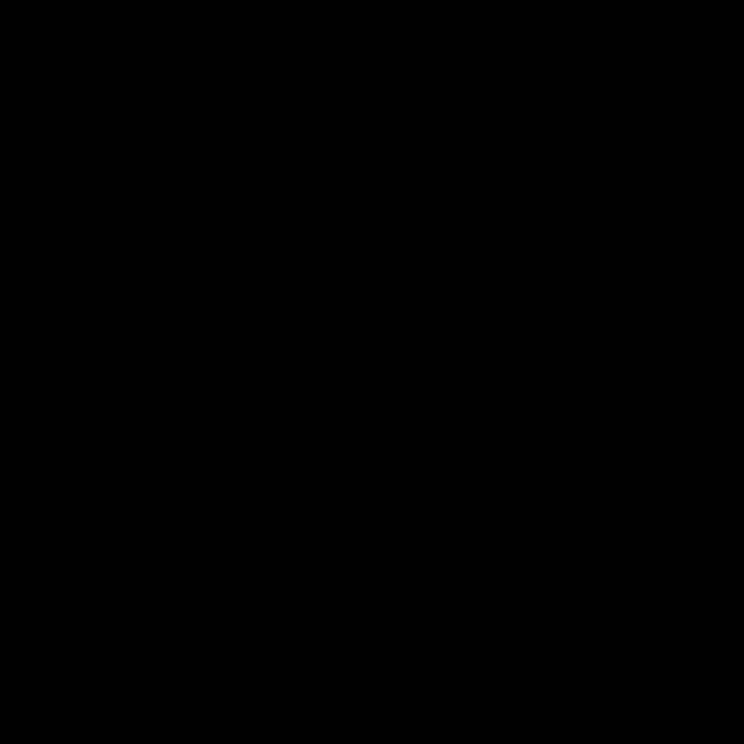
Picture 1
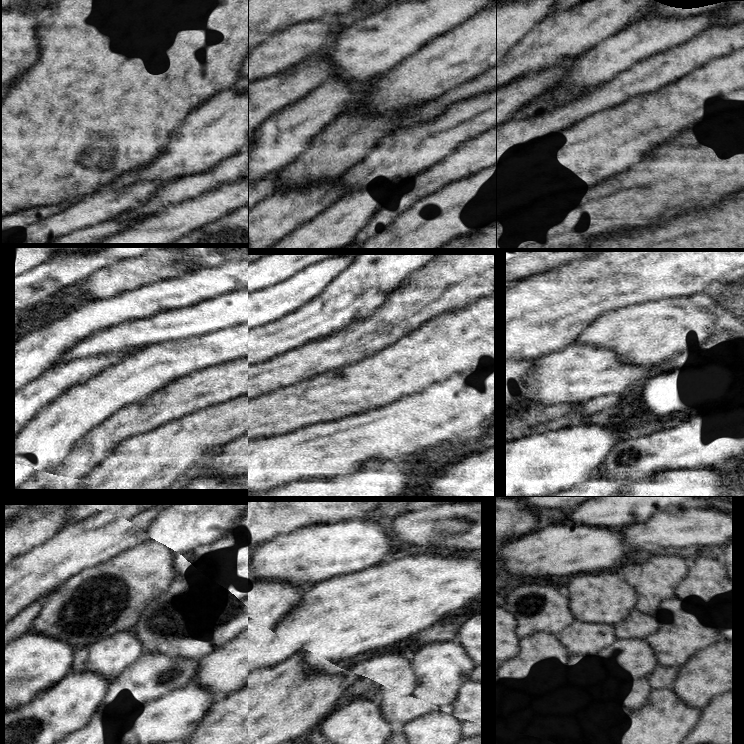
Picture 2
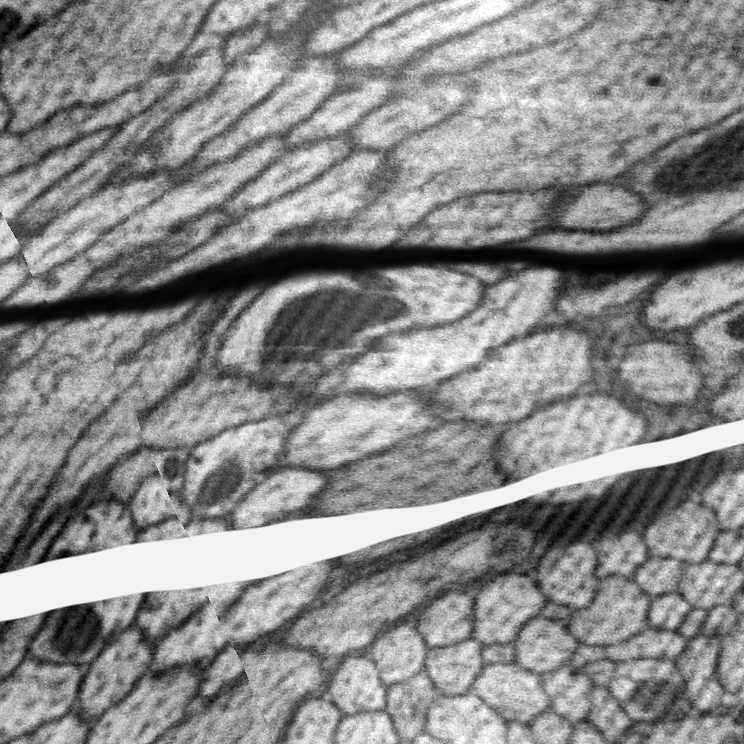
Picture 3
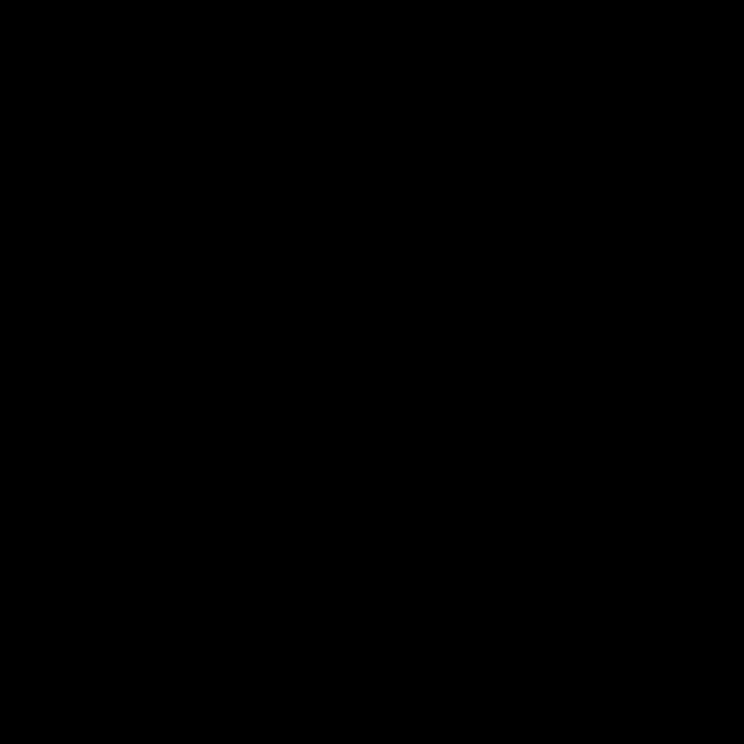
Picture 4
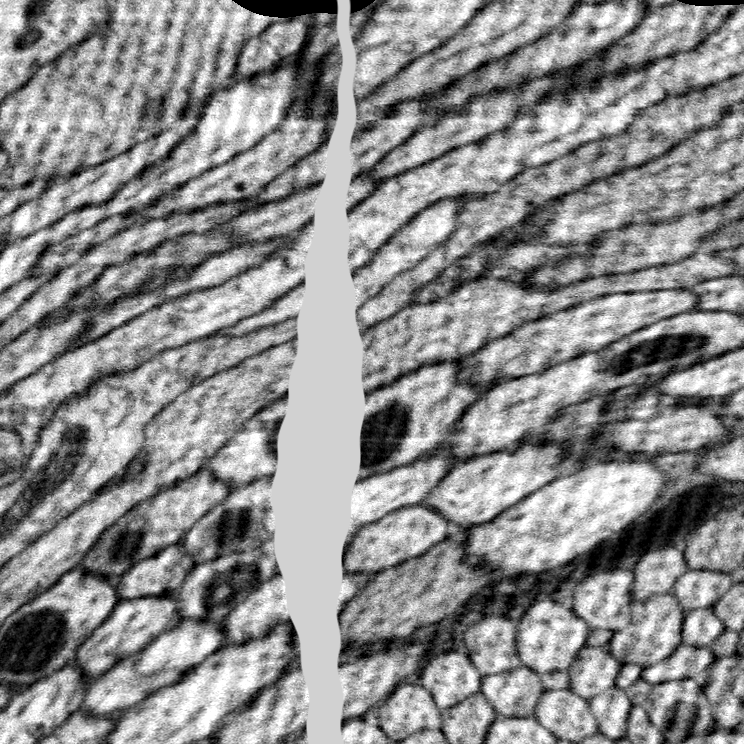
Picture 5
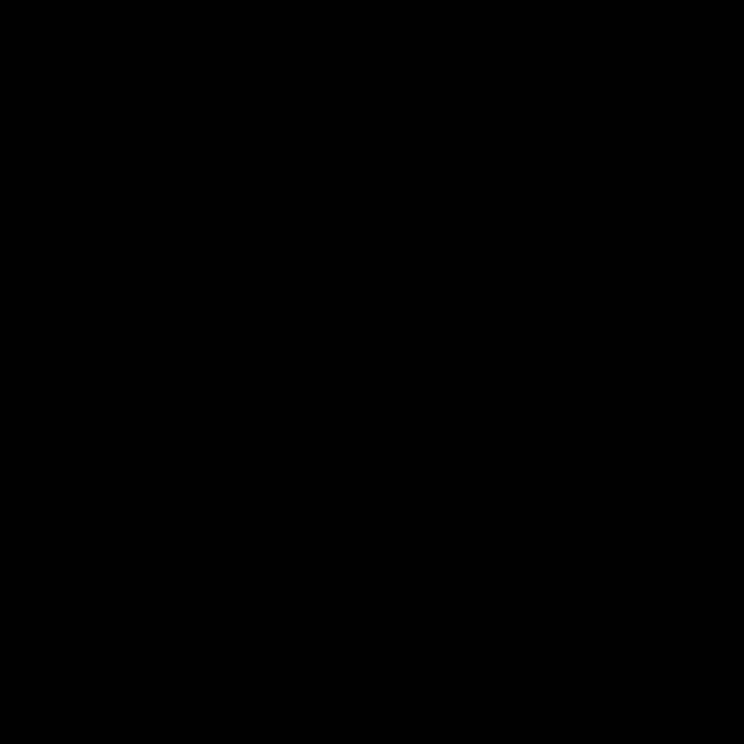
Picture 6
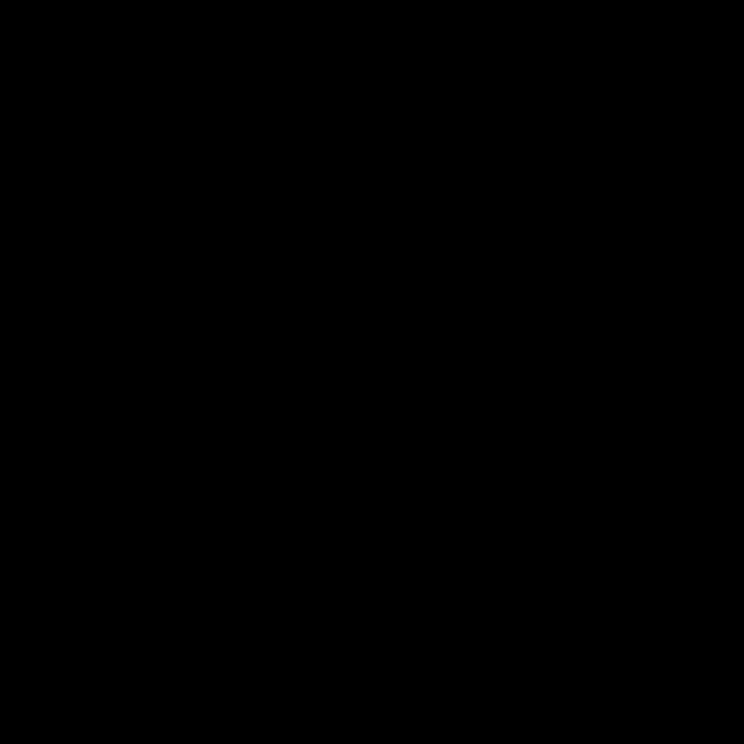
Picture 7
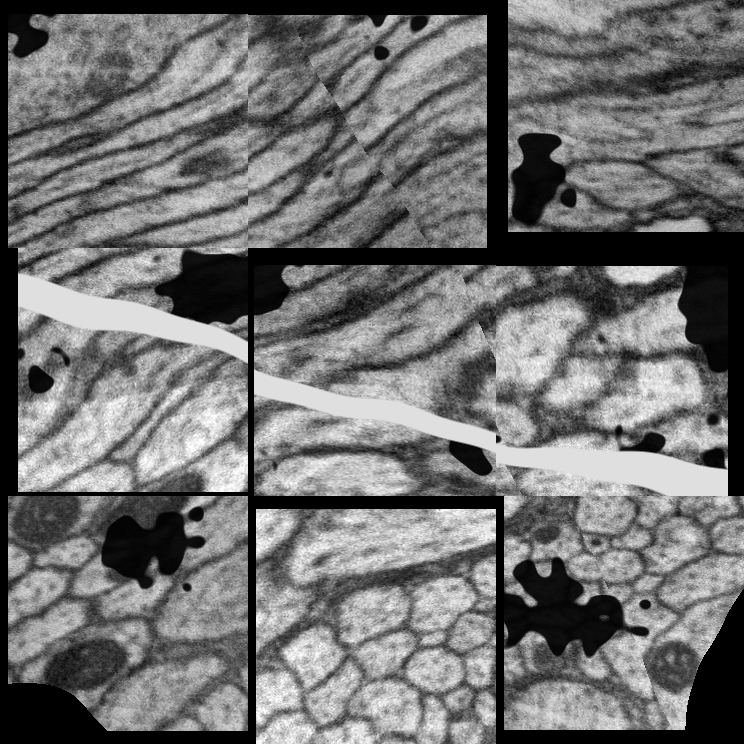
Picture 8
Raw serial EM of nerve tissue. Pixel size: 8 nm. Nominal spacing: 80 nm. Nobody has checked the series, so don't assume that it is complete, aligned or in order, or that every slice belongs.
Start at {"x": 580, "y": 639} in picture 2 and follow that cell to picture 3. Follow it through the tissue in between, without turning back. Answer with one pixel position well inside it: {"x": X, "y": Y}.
{"x": 657, "y": 577}

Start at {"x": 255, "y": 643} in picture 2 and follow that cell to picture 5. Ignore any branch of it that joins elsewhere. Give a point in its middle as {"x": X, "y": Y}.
{"x": 411, "y": 532}

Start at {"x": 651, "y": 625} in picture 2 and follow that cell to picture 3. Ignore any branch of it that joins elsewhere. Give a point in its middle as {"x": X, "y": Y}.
{"x": 731, "y": 547}

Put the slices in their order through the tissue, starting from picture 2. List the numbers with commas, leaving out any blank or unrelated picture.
2, 8, 5, 3

